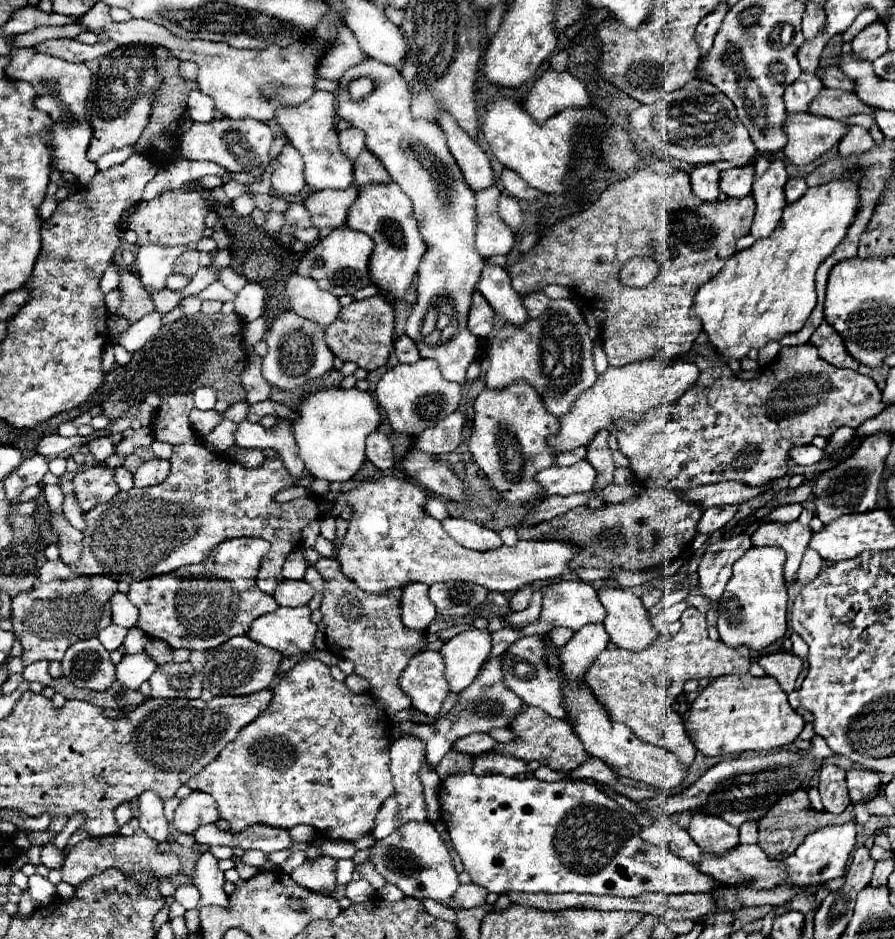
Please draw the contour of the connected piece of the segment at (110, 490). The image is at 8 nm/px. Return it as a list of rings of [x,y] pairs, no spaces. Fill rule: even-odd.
[[[90,467],[80,471],[72,483],[82,511],[90,511],[100,503],[108,503],[120,491],[112,479],[112,469],[108,467]]]

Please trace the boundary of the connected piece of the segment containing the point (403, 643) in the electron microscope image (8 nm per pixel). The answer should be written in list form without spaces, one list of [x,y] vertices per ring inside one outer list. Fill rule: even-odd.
[[[320,559],[314,567],[326,579],[320,607],[322,621],[326,623],[326,649],[340,659],[350,659],[356,663],[354,673],[370,681],[370,695],[376,699],[376,705],[390,717],[394,717],[402,709],[408,709],[410,699],[400,691],[398,677],[408,659],[424,649],[428,641],[424,633],[404,627],[400,619],[400,589],[366,593],[352,579],[344,577],[340,563],[334,559]]]

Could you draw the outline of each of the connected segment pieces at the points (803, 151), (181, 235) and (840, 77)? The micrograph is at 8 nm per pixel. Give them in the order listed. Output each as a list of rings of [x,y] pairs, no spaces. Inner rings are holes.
[[[788,113],[782,129],[788,137],[786,157],[794,165],[806,165],[842,139],[846,123],[808,113]]]
[[[168,191],[152,201],[142,201],[138,209],[128,217],[128,227],[136,231],[138,235],[138,245],[164,245],[164,247],[174,247],[174,245],[190,245],[200,241],[204,235],[204,217],[210,211],[208,203],[202,199],[200,193],[190,191]]]
[[[818,67],[818,69],[814,71],[814,75],[816,75],[818,79],[822,79],[822,83],[824,83],[826,87],[850,89],[850,91],[852,91],[852,81],[850,81],[838,67],[826,67],[826,69]]]

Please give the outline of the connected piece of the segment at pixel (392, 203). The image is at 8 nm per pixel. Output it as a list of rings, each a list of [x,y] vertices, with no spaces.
[[[390,183],[388,187],[360,187],[360,195],[352,205],[346,225],[354,231],[366,233],[374,241],[374,251],[368,261],[372,285],[378,287],[380,295],[392,297],[392,301],[402,301],[418,273],[420,259],[426,251],[426,245],[420,239],[416,227],[412,199],[408,199],[408,195],[404,195],[396,183]]]

